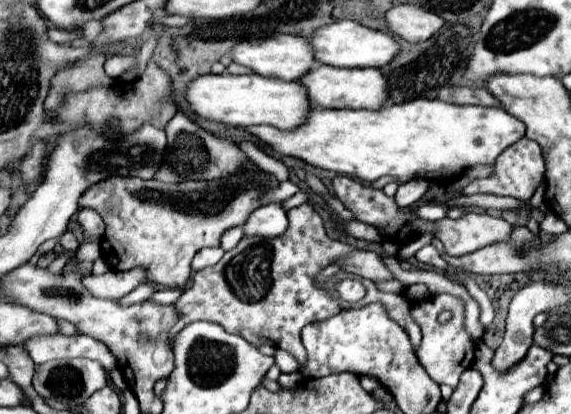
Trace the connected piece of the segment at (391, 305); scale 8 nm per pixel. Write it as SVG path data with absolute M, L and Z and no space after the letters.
M359 280L359 282L367 288L365 298L359 300L359 306L367 306L367 304L371 304L371 302L375 302L375 300L381 302L381 304L385 306L387 314L409 334L411 344L413 344L413 350L417 350L419 344L421 344L421 330L419 330L419 326L417 326L417 324L411 320L411 316L409 316L411 302L409 302L403 294L385 294L385 292L379 292L379 290L375 288L375 284L369 282L369 280Z

